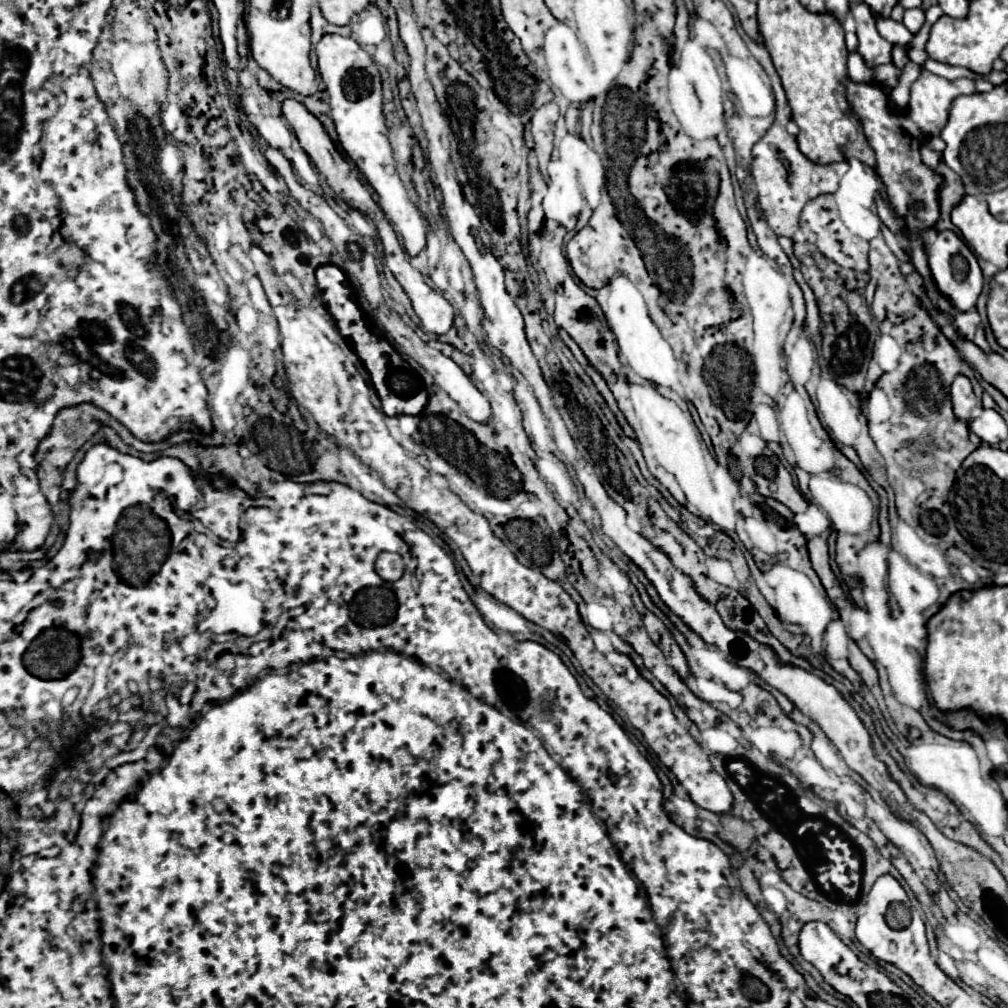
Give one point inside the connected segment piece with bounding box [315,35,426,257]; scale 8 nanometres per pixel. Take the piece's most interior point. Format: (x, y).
(352, 80)

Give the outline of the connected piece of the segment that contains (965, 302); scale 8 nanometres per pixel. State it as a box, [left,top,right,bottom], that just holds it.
[928,231,982,311]

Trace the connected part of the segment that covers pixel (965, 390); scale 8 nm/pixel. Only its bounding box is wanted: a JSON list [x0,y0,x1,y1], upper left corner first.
[950,375,976,423]

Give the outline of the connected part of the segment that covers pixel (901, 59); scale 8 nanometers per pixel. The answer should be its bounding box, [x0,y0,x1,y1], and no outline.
[892,45,908,69]

